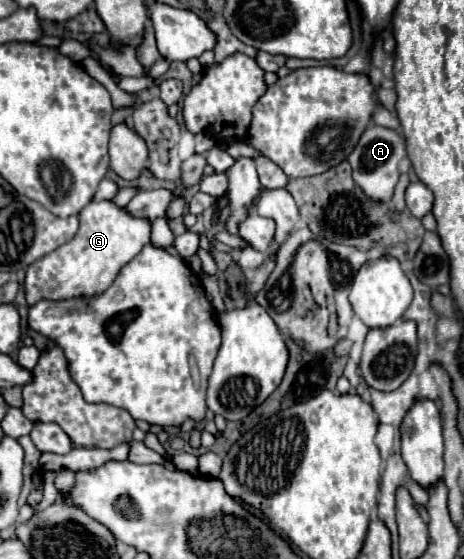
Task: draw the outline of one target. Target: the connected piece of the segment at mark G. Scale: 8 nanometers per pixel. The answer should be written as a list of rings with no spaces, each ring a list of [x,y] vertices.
[[[90,202],[80,212],[80,228],[76,236],[50,252],[48,256],[36,260],[28,266],[24,288],[28,306],[38,304],[38,300],[68,300],[78,296],[100,296],[116,280],[118,272],[150,242],[150,222],[132,218],[124,208],[112,202]]]

